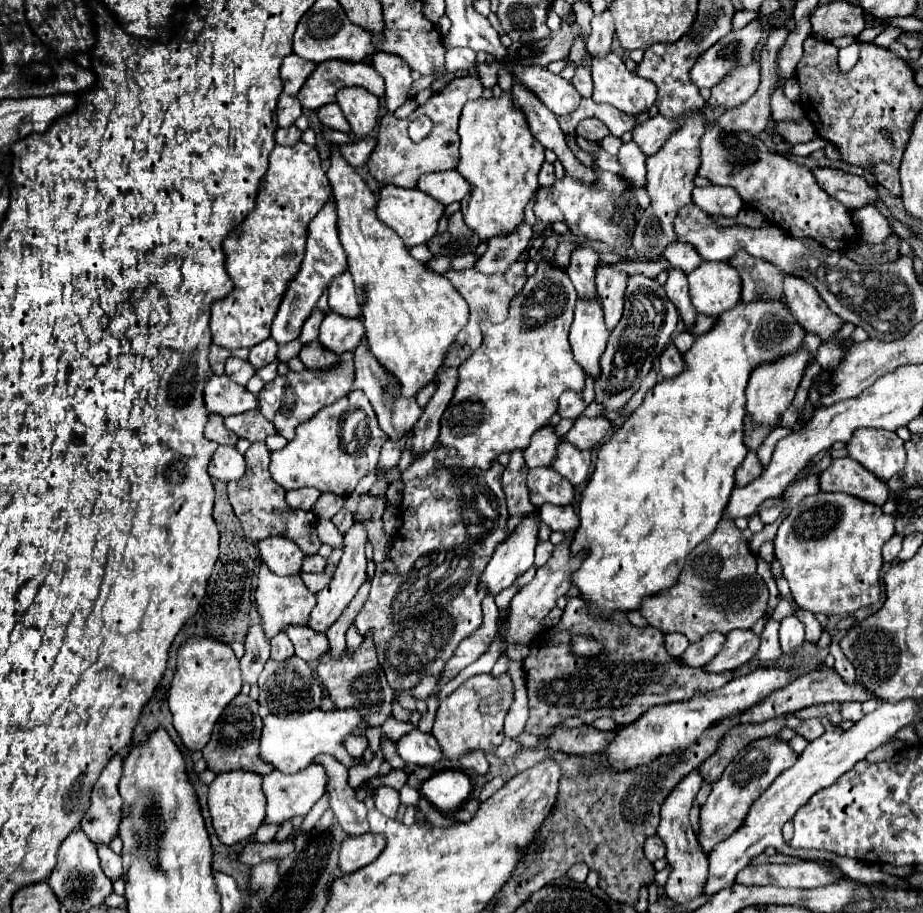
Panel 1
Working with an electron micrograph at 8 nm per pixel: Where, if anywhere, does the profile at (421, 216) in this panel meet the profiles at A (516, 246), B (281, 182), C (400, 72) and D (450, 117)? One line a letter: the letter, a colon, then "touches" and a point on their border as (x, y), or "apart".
A: apart
B: apart
C: apart
D: touches (400, 186)

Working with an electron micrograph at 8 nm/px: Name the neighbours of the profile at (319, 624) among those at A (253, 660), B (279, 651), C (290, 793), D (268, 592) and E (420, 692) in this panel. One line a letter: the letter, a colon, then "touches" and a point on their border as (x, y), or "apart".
A: apart
B: apart
C: apart
D: touches (312, 610)
E: apart

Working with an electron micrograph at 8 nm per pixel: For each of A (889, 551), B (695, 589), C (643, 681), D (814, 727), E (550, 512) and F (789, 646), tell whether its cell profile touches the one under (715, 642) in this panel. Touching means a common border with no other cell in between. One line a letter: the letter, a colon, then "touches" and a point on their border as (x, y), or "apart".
A: apart
B: touches (706, 634)
C: touches (686, 665)
D: apart
E: apart
F: apart

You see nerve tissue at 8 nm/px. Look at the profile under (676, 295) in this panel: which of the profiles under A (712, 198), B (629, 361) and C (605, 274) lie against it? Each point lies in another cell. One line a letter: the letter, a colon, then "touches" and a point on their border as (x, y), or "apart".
A: apart
B: touches (672, 302)
C: apart

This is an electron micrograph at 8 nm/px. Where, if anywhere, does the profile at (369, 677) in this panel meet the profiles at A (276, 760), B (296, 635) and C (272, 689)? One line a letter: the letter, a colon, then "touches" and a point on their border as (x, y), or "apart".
A: touches (356, 711)
B: touches (320, 658)
C: touches (320, 680)

